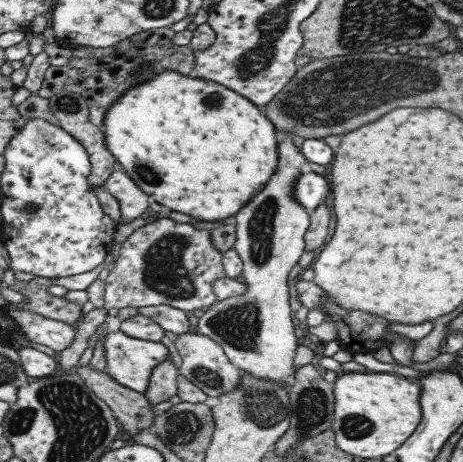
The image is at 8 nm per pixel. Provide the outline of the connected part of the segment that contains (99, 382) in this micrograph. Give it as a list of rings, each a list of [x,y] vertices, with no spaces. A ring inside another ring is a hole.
[[[75,366],[84,384],[113,413],[116,423],[133,436],[140,431],[152,430],[157,412],[141,393],[135,393],[114,382],[104,373],[90,370],[87,366]]]

